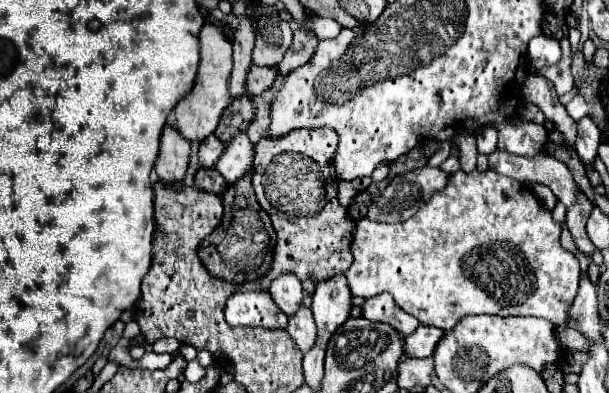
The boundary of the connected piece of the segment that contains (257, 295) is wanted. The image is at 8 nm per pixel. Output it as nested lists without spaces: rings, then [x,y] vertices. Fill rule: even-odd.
[[[247,291],[233,293],[225,305],[225,321],[233,327],[267,327],[285,329],[287,317],[279,311],[275,301],[267,291]]]

